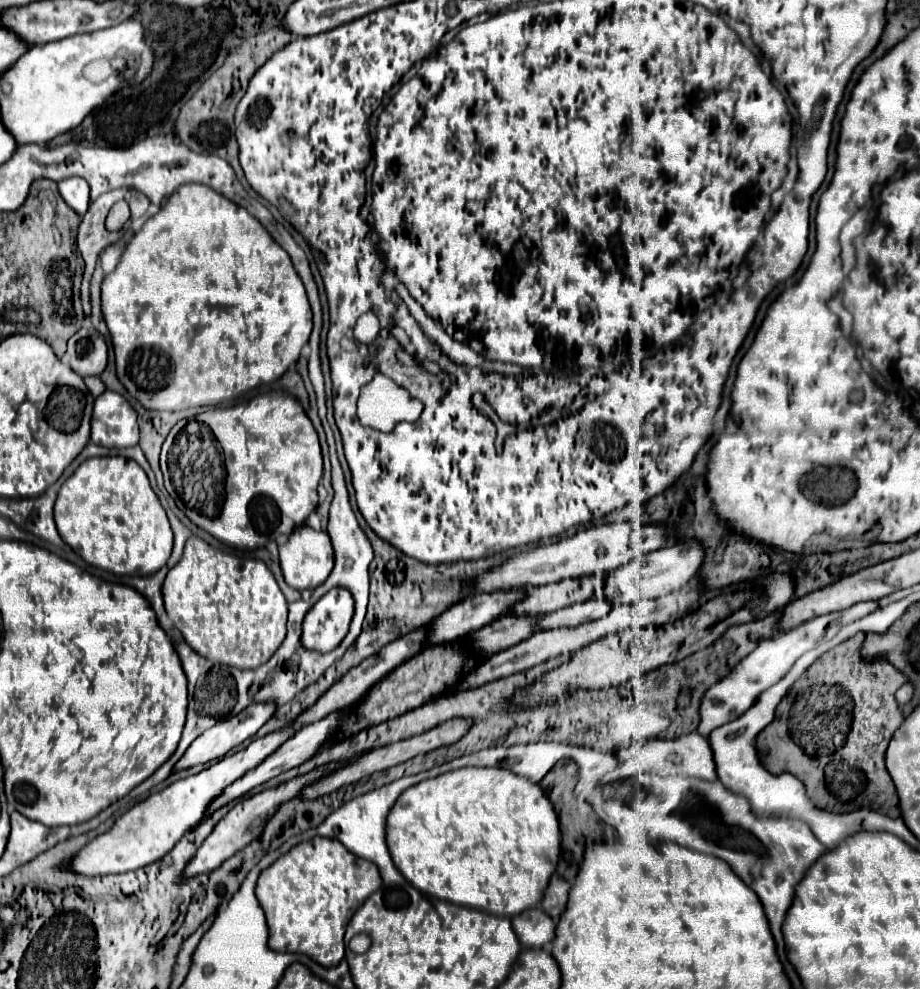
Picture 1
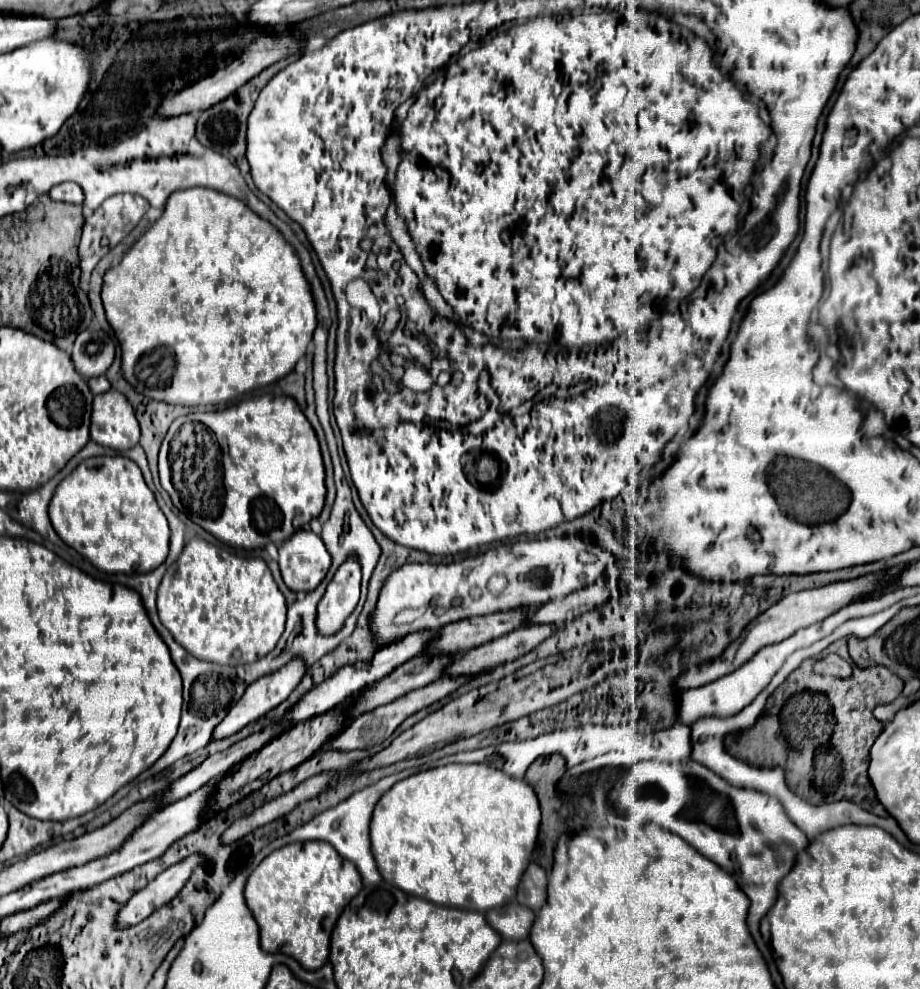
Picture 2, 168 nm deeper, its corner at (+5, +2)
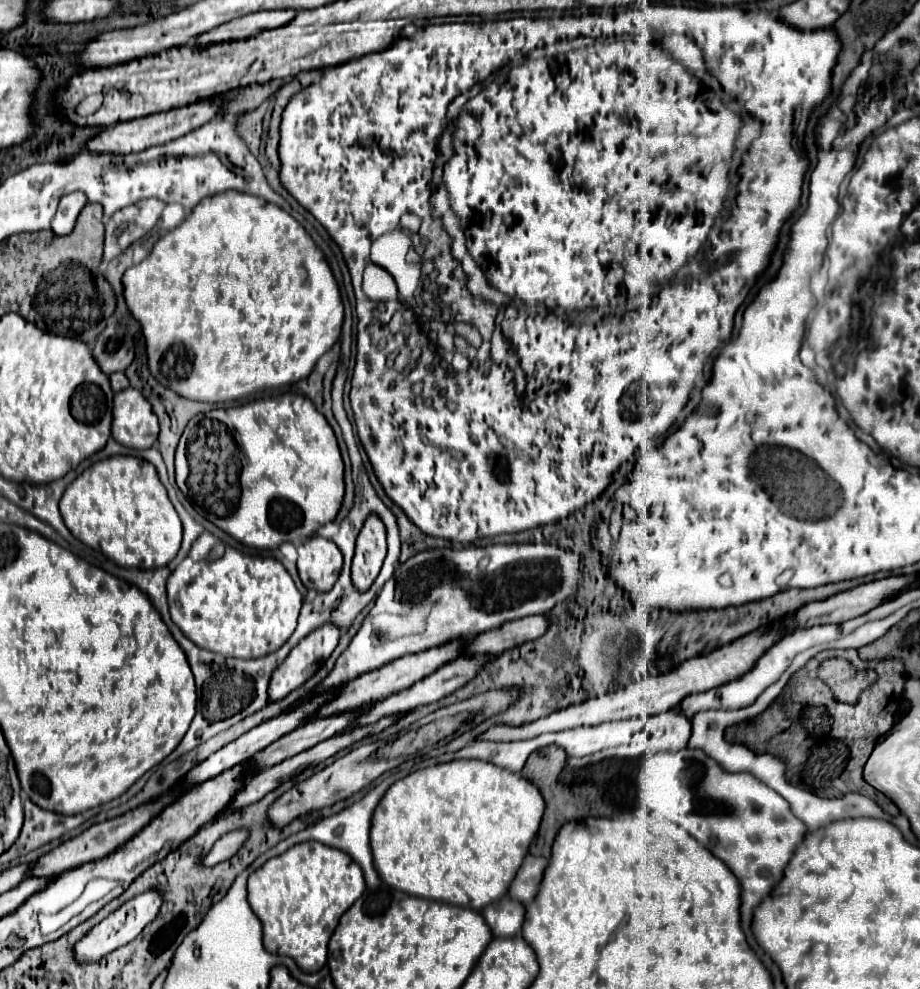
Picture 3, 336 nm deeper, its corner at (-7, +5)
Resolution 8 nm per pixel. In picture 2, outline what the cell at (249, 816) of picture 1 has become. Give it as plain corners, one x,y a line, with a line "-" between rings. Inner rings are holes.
190,854
182,862
170,866
162,874
158,874
140,894
134,894
130,902
120,910
116,922
120,928
132,926
142,922
146,916
150,916
154,910
170,902
186,884
186,880
192,876
194,868
200,866
204,860
202,854

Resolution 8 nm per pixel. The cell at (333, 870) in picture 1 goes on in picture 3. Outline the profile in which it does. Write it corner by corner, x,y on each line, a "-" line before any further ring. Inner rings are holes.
306,841
268,859
248,877
248,903
262,923
262,941
268,953
288,955
306,973
326,965
328,939
340,917
364,893
364,875
344,851

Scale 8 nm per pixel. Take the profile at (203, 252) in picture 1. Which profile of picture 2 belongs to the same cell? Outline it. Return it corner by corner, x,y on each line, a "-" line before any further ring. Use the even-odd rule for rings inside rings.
210,188
176,190
168,198
162,216
134,242
134,246
124,254
120,264
116,268
110,268
104,274
102,302
104,302
106,318
122,350
122,376
126,378
126,382
138,394
144,394
156,402
182,404
182,406
228,402
252,388
266,386
270,382
284,378
288,372
294,370
296,362
306,354
306,348
312,340
312,332
316,328
316,308
314,308
312,292
304,278
304,272
300,268
300,260
294,248
280,236
280,232
272,224
262,220
246,204

